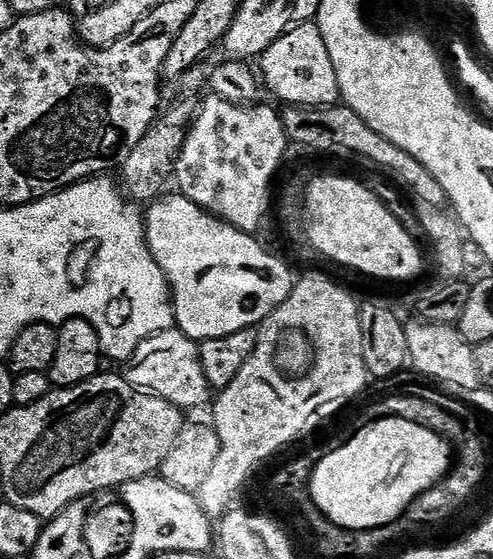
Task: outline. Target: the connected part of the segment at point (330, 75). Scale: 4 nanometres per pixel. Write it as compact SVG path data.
M317 22L298 23L283 31L279 39L268 45L268 49L260 56L262 62L262 73L260 79L266 87L282 102L282 105L291 107L321 107L322 99L322 79L333 81L336 77L336 69L332 69L332 57L328 57L328 45L324 45L324 37L320 33Z

